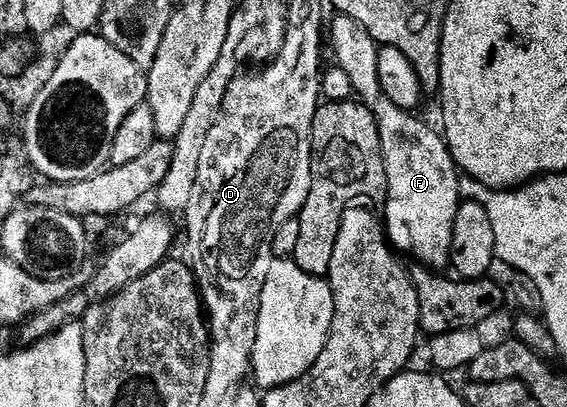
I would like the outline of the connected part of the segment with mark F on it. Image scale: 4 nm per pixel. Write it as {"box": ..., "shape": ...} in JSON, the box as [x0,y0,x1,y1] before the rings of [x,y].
{"box":[330,16,462,272],"shape":[[[336,16],[336,19],[331,19],[330,22],[330,38],[332,34],[332,50],[336,53],[336,58],[334,58],[335,65],[342,68],[342,72],[346,72],[346,77],[350,80],[352,85],[352,93],[363,105],[368,107],[368,111],[376,117],[376,127],[378,128],[378,136],[380,137],[380,151],[384,157],[384,167],[386,168],[386,180],[388,181],[388,189],[386,191],[386,199],[388,198],[388,203],[384,206],[384,214],[382,213],[382,222],[386,227],[386,238],[389,243],[401,255],[413,254],[418,261],[421,262],[421,267],[431,268],[433,271],[440,272],[443,271],[443,266],[447,267],[452,261],[452,241],[454,240],[454,216],[458,216],[458,208],[462,201],[460,197],[460,180],[462,177],[461,171],[458,169],[455,160],[452,159],[452,153],[448,150],[448,144],[444,141],[443,137],[439,133],[436,134],[423,122],[422,119],[416,118],[415,113],[398,108],[398,104],[394,104],[386,96],[386,92],[382,92],[382,84],[378,80],[378,56],[380,55],[380,46],[376,41],[370,36],[370,32],[366,32],[366,28],[362,28],[362,24],[358,24],[358,20],[347,16]]]}

